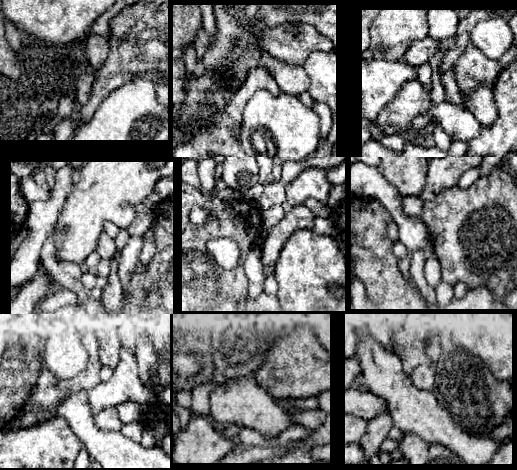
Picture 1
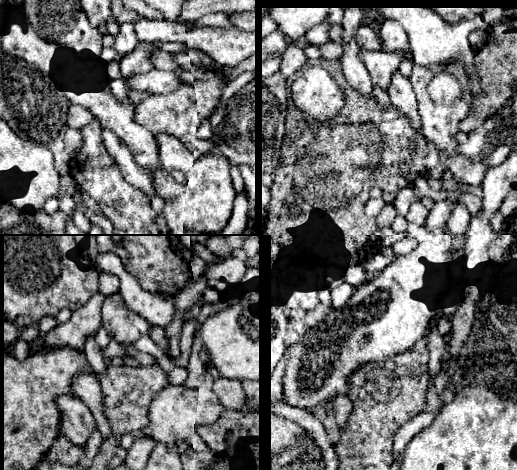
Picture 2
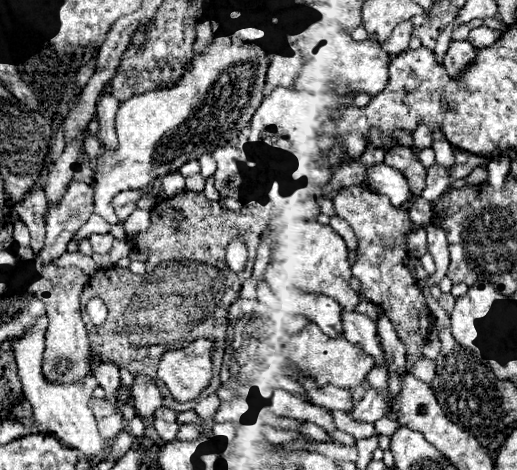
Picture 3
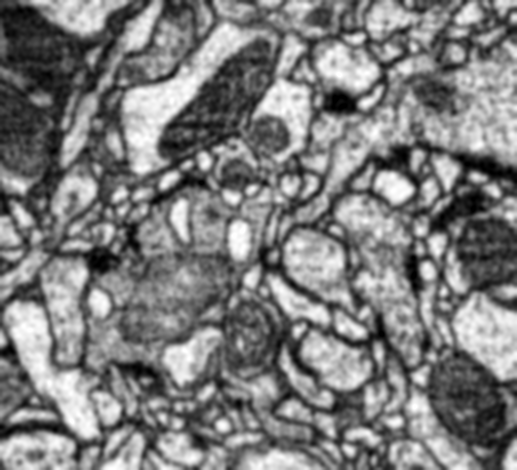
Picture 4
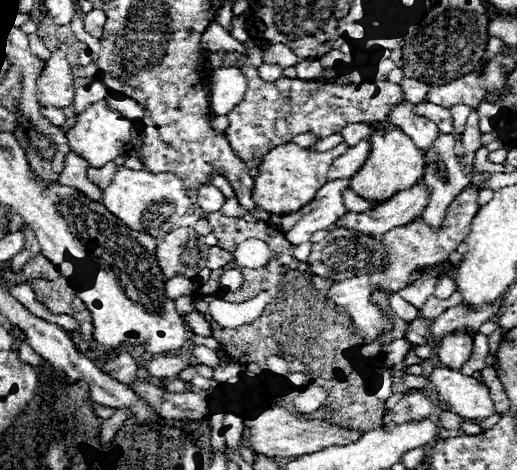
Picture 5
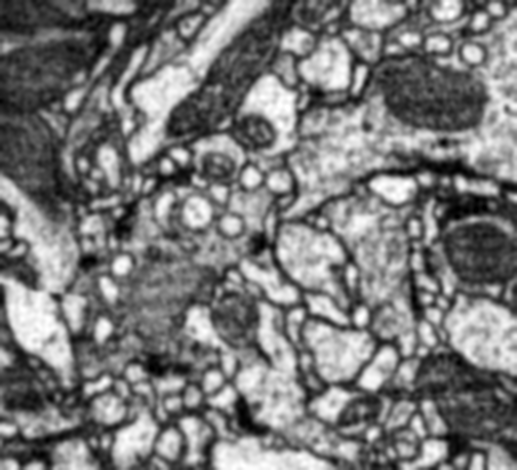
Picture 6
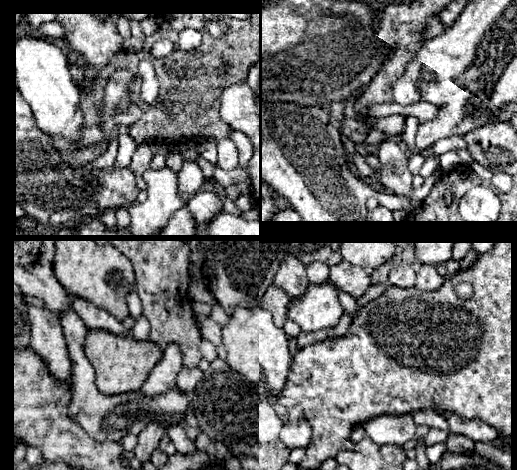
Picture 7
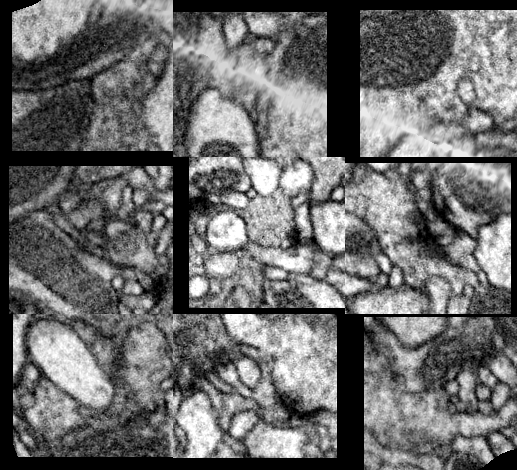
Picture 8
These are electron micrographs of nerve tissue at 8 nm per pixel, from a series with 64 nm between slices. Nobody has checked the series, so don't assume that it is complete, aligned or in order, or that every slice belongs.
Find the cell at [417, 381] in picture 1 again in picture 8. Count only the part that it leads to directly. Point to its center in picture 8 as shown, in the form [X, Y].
[459, 306]

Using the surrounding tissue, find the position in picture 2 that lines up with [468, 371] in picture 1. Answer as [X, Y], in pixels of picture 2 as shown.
[33, 123]

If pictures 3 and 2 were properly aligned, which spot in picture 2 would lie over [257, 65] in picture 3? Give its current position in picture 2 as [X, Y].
[288, 400]

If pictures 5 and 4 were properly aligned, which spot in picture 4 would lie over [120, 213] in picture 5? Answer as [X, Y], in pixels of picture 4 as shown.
[265, 95]

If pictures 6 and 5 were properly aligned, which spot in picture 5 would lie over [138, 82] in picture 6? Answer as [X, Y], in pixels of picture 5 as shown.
[96, 327]

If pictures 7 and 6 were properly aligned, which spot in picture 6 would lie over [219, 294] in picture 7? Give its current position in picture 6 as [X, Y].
[441, 280]

